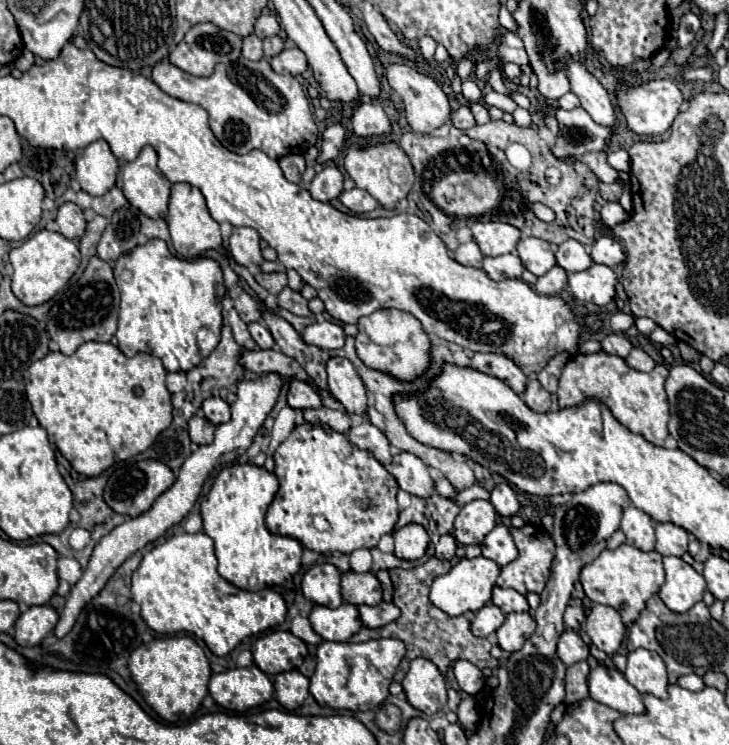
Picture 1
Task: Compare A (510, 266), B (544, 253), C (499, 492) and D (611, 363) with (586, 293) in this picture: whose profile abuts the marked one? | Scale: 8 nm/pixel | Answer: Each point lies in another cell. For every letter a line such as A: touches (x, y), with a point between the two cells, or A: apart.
A: apart
B: apart
C: apart
D: apart

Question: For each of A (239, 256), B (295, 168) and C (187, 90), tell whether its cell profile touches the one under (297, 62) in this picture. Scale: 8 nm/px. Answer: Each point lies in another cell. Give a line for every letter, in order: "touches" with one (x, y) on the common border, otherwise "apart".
A: apart
B: apart
C: touches (280, 72)

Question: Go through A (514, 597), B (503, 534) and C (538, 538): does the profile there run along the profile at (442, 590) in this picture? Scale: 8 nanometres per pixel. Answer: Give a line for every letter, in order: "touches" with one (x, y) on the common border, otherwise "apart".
A: touches (492, 592)
B: touches (491, 560)
C: touches (498, 576)

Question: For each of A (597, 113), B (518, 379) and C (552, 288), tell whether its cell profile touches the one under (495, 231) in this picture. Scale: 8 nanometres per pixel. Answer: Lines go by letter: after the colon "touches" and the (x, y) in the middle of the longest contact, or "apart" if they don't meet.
A: apart
B: apart
C: apart

